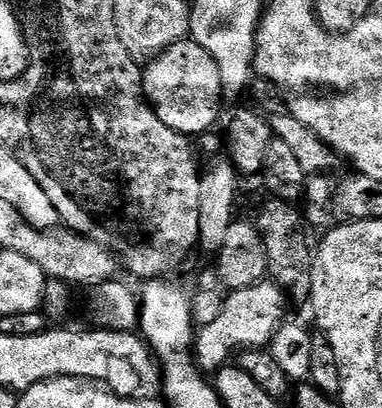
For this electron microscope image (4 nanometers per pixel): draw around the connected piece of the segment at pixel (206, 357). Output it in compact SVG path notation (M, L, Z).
M264 279L253 287L245 287L228 292L223 298L224 310L210 325L200 328L193 342L193 352L196 362L200 369L204 371L218 371L232 360L231 353L235 353L238 349L242 351L259 351L264 347L270 346L271 337L279 330L280 325L284 324L285 316L283 312L289 306L289 298L278 285L270 280Z

